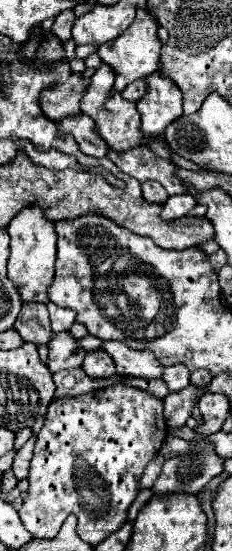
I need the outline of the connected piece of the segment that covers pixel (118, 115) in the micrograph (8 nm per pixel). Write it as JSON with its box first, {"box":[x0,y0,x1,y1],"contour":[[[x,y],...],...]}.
{"box":[80,66,142,152],"contour":[[[100,66],[96,70],[96,74],[92,76],[92,84],[86,90],[86,96],[82,98],[80,110],[82,114],[90,116],[96,124],[98,134],[106,140],[106,144],[118,152],[130,150],[134,146],[140,146],[142,142],[142,134],[140,134],[140,116],[136,110],[134,102],[124,100],[120,94],[112,94],[112,82],[114,82],[114,74],[108,70],[108,66]]]}

